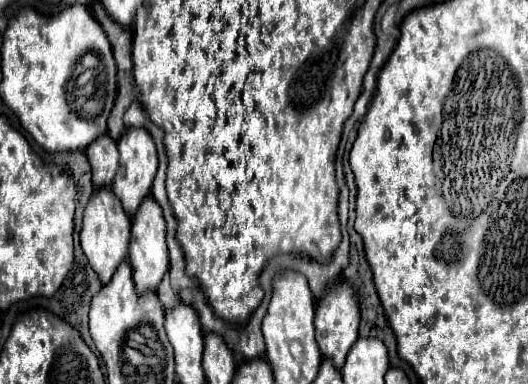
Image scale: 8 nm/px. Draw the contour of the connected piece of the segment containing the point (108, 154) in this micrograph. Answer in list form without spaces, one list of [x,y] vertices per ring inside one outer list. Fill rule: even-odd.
[[[101,135],[95,143],[91,143],[91,147],[87,147],[87,157],[93,171],[93,187],[111,187],[119,167],[119,151],[115,141],[109,135]]]

